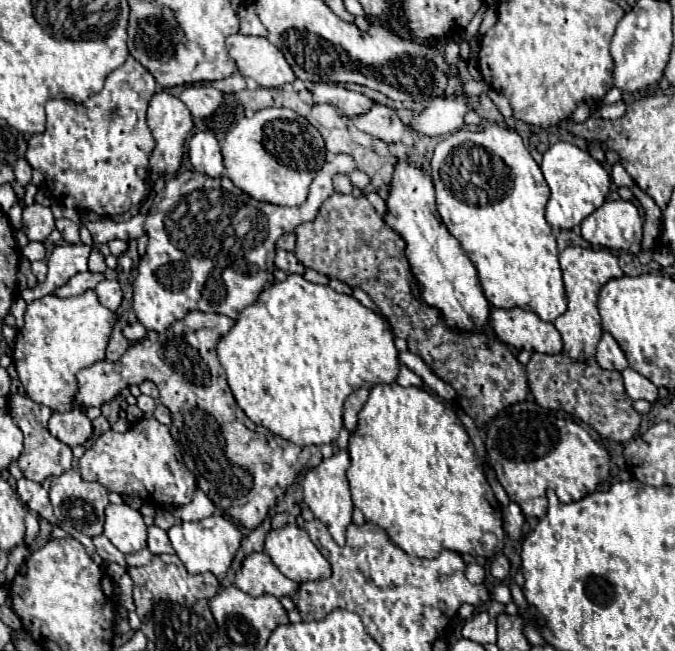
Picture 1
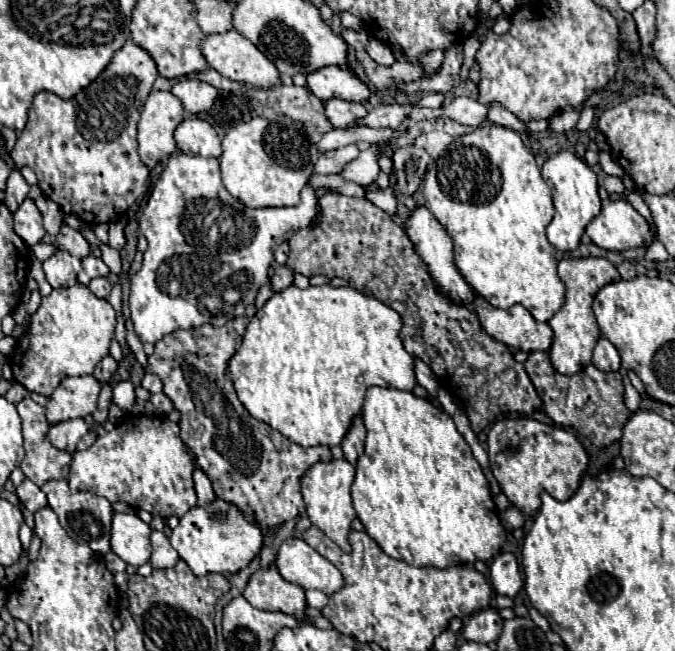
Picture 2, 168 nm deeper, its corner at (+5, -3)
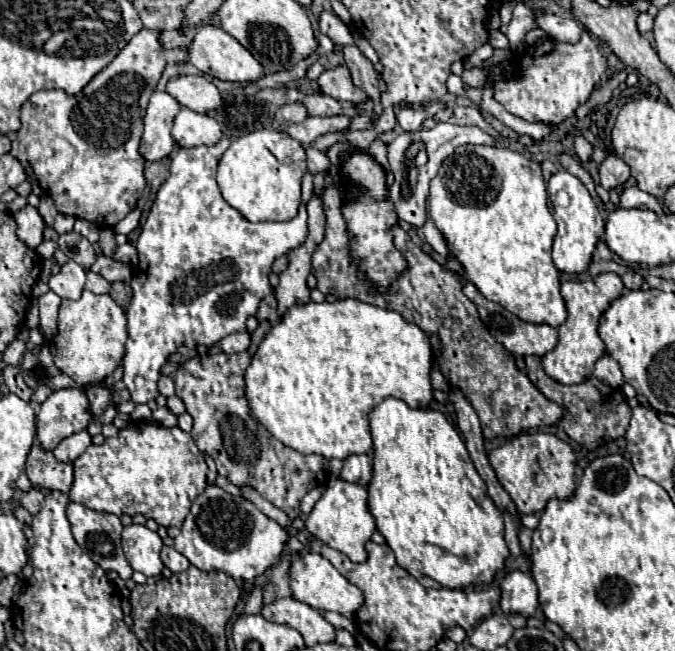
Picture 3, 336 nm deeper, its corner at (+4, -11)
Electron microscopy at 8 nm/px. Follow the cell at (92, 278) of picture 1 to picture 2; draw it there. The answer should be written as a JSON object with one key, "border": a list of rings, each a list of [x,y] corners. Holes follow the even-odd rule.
{"border":[[[89,254],[87,258],[83,258],[83,270],[79,272],[79,282],[81,284],[89,284],[89,280],[97,278],[97,276],[109,276],[109,268],[105,266],[105,262],[93,254]]]}

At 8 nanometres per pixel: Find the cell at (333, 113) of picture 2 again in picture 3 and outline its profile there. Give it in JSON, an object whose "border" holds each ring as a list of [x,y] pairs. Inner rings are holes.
{"border":[[[322,94],[306,96],[304,106],[310,116],[326,118],[326,116],[340,116],[342,114],[342,104],[330,96],[322,96]]]}

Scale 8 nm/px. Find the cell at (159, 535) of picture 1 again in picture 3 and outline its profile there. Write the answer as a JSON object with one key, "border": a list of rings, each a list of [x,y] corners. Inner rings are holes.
{"border":[[[164,546],[160,552],[160,558],[162,558],[164,566],[172,572],[184,572],[190,566],[190,562],[180,552],[176,552],[172,546]]]}

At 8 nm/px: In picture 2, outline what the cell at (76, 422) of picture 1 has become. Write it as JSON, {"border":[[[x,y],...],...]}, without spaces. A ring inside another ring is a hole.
{"border":[[[83,418],[67,420],[61,424],[51,426],[49,430],[49,440],[57,450],[73,454],[77,450],[77,442],[91,430],[91,426]]]}

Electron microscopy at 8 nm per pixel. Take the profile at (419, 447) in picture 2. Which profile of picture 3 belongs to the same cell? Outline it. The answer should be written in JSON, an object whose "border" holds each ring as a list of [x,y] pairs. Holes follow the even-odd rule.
{"border":[[[386,398],[382,404],[372,408],[368,416],[374,442],[368,510],[376,520],[376,530],[392,548],[398,566],[418,580],[428,576],[450,588],[490,584],[504,568],[504,560],[510,554],[504,542],[502,512],[490,500],[486,484],[478,476],[456,428],[440,412],[410,408],[398,398]]]}

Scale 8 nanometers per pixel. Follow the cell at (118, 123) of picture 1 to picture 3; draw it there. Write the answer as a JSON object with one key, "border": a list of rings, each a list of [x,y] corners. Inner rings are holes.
{"border":[[[140,30],[78,96],[66,96],[62,90],[40,90],[22,104],[22,128],[16,132],[10,154],[18,160],[26,160],[32,166],[36,180],[40,182],[42,190],[54,200],[60,214],[90,220],[100,228],[114,228],[122,218],[126,218],[130,210],[136,208],[136,202],[146,186],[142,174],[144,158],[138,152],[142,116],[164,72],[164,54],[164,48],[158,44],[158,34],[152,30]]]}

